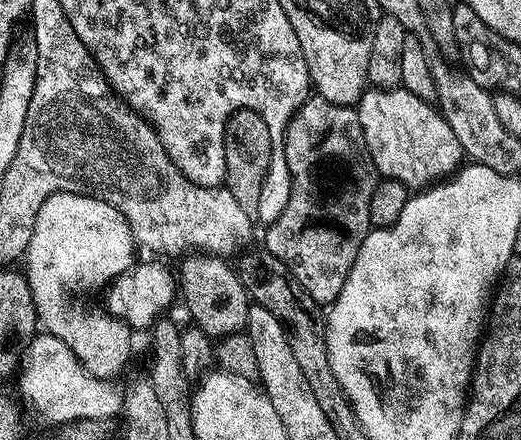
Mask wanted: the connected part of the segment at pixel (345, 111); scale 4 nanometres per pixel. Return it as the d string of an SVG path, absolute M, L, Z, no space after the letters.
M308 98L299 105L299 109L294 112L291 121L287 124L287 133L283 135L283 149L285 150L286 167L291 175L291 187L286 189L285 192L287 205L284 206L283 213L272 222L271 229L267 232L267 245L265 245L265 248L266 251L272 252L286 268L291 269L293 278L297 278L297 282L303 284L306 292L310 292L316 298L322 298L322 296L331 298L338 293L340 286L345 282L345 278L355 261L355 255L359 249L358 244L366 238L369 231L363 224L363 208L369 208L369 198L373 194L377 179L375 166L371 163L371 156L367 153L367 147L365 146L365 134L361 130L359 113L354 107L346 104L334 104L322 98Z

